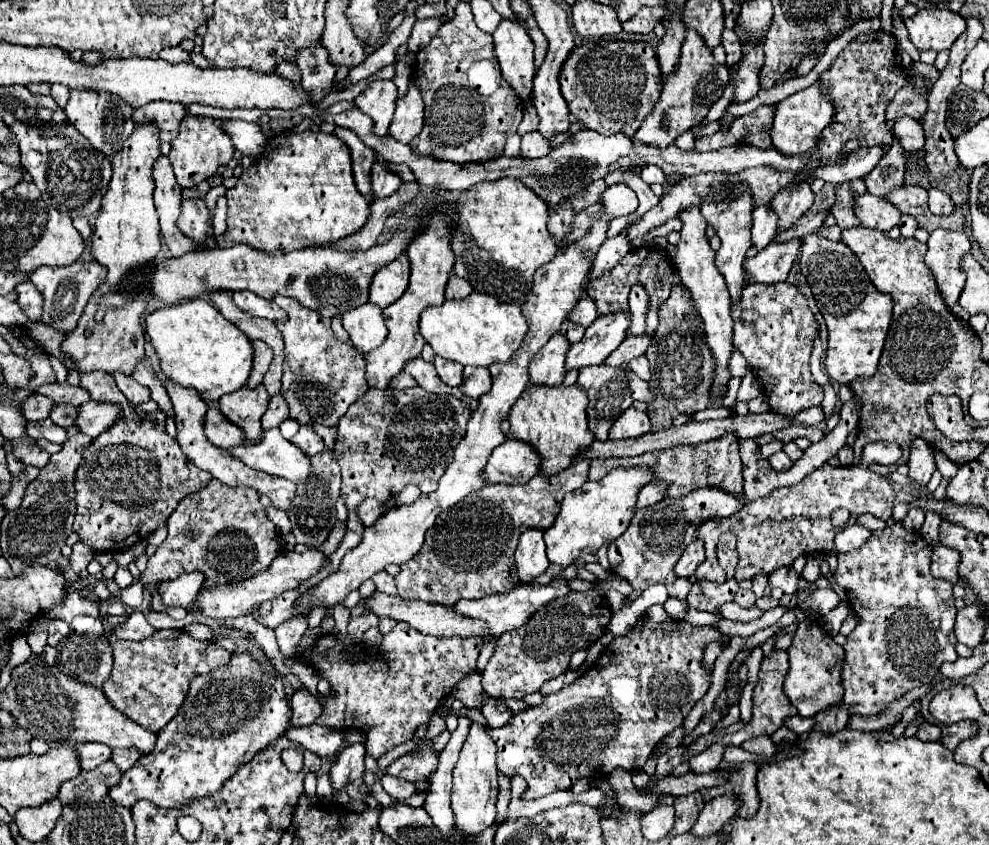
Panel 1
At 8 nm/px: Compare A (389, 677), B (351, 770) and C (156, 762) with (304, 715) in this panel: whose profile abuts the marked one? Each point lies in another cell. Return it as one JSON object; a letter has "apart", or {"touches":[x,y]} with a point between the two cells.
{"A":{"touches":[319,715]},"B":"apart","C":{"touches":[291,714]}}

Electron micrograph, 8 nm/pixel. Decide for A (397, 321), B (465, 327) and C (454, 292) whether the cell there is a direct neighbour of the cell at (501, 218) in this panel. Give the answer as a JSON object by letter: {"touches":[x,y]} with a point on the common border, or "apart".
{"A":{"touches":[451,233]},"B":{"touches":[496,298]},"C":{"touches":[464,279]}}

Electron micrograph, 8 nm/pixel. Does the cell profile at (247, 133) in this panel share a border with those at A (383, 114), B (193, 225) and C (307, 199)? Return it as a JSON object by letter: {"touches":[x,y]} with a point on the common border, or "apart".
{"A":"apart","B":"apart","C":{"touches":[263,148]}}

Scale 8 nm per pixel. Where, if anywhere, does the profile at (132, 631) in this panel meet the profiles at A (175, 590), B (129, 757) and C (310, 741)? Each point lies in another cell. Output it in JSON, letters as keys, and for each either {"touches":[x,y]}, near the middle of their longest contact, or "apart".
{"A":"apart","B":"apart","C":"apart"}

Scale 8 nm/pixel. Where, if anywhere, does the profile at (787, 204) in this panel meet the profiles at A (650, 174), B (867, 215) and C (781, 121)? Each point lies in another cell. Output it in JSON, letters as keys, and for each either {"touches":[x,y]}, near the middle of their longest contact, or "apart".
{"A":"apart","B":"apart","C":"apart"}

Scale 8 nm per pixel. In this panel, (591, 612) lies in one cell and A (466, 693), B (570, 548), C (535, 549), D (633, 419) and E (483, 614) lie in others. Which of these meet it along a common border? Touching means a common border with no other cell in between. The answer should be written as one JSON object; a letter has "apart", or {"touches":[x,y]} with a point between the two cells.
{"A":{"touches":[482,685]},"B":"apart","C":"apart","D":"apart","E":{"touches":[534,614]}}

